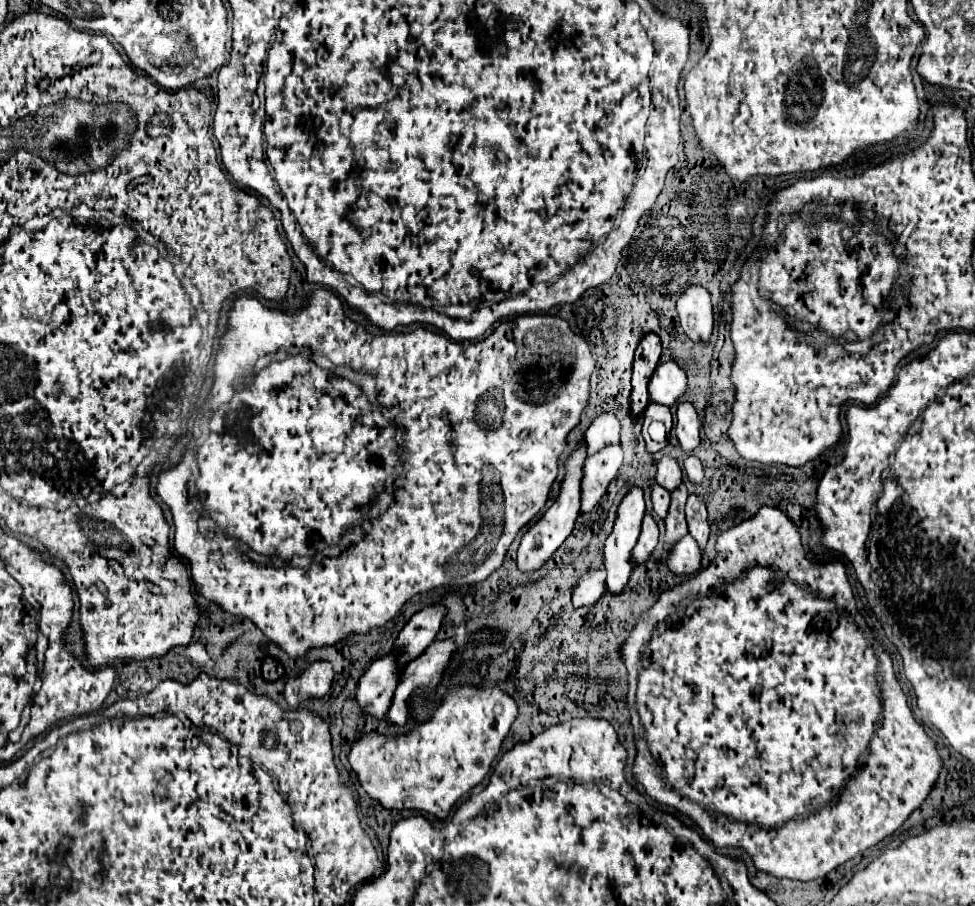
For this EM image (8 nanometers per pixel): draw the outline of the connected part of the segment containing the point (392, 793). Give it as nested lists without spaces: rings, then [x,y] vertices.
[[[452,688],[432,720],[408,736],[388,740],[380,734],[368,734],[354,742],[350,766],[368,796],[384,808],[424,810],[446,818],[458,796],[472,790],[490,772],[516,714],[516,702],[500,688]]]

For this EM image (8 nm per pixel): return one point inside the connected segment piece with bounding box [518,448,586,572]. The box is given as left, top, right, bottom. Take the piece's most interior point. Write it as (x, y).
(538, 545)

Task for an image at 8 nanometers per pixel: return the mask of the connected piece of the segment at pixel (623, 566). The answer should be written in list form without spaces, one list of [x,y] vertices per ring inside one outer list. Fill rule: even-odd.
[[[632,488],[626,498],[622,500],[620,508],[618,508],[618,518],[614,522],[614,530],[606,540],[604,546],[604,568],[606,568],[606,592],[612,596],[618,596],[624,592],[624,588],[630,582],[634,564],[632,564],[632,550],[638,542],[640,536],[640,526],[642,526],[642,518],[644,518],[644,498],[642,498],[642,490],[640,488]]]

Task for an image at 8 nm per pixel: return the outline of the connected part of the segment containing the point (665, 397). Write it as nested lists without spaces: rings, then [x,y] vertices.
[[[660,362],[648,386],[650,402],[674,406],[680,402],[686,390],[688,390],[688,378],[684,370],[674,362]]]

